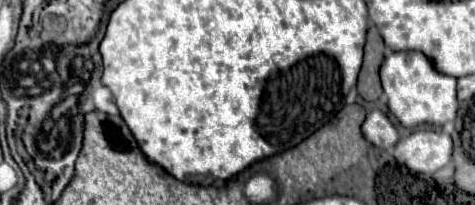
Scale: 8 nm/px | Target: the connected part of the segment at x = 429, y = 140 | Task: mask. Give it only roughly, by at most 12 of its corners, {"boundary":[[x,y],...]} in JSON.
{"boundary":[[415,131],[393,147],[395,161],[413,173],[451,163],[451,137]]}

